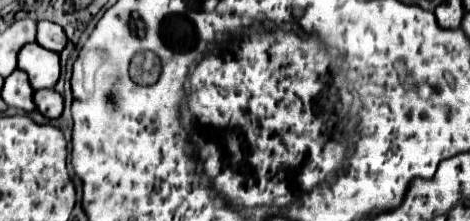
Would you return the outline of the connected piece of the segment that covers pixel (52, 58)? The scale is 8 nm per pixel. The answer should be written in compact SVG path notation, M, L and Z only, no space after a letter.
M27 44L19 54L19 68L29 74L29 82L35 90L53 88L59 80L59 54L39 44Z

